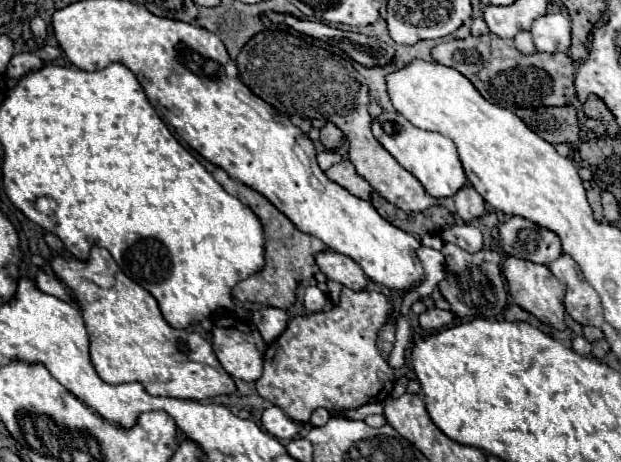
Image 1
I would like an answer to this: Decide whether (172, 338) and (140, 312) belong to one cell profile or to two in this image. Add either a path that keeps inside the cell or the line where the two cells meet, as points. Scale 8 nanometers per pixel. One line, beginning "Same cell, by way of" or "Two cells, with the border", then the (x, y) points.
Same cell, by way of (172, 337)

